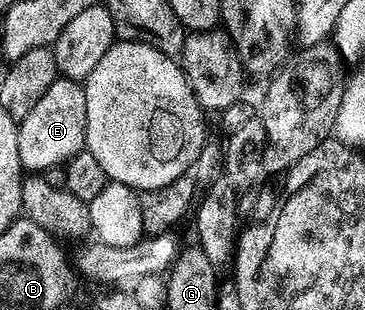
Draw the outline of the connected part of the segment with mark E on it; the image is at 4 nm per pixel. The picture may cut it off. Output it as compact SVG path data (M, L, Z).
M58 78L53 81L51 88L43 92L43 97L27 112L25 118L20 119L17 128L17 139L19 140L19 160L22 171L25 172L49 172L52 166L64 167L70 158L74 158L80 150L85 149L85 129L87 128L87 96L81 82L70 78Z

